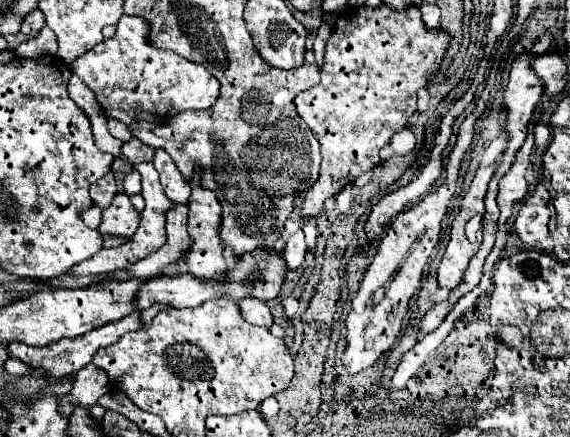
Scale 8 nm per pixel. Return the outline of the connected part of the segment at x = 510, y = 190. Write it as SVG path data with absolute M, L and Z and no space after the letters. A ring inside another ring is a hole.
M527 135L523 147L517 153L513 167L505 173L505 177L499 183L497 203L499 203L500 217L501 215L511 215L513 205L517 201L521 201L529 191L529 185L525 181L525 173L527 173L529 161L531 161L531 149L533 149L533 135Z

